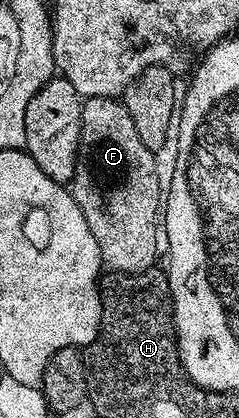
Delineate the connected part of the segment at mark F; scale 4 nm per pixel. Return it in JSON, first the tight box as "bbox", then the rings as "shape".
{"bbox":[68,97,164,273],"shape":[[[96,97],[86,99],[82,104],[82,128],[78,142],[78,164],[74,177],[68,184],[68,190],[74,196],[92,237],[100,249],[103,264],[111,271],[140,273],[149,271],[155,266],[154,259],[159,258],[156,249],[156,229],[160,225],[160,216],[164,211],[164,194],[161,191],[159,178],[156,175],[155,152],[147,149],[144,141],[136,133],[136,124],[132,113],[128,113],[121,98]]]}

